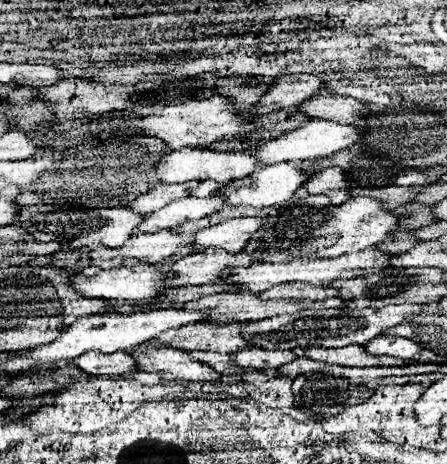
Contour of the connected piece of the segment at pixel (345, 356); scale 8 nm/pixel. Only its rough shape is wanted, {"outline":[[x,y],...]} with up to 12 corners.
{"outline":[[363,346],[307,348],[313,360],[339,366],[407,366],[413,364],[369,356]]}

